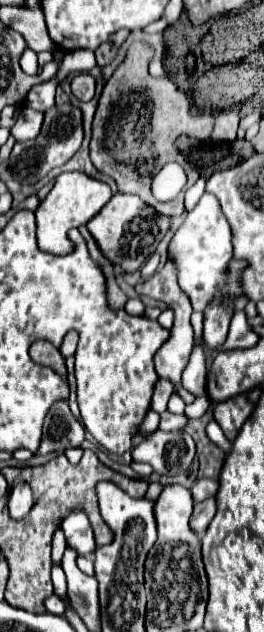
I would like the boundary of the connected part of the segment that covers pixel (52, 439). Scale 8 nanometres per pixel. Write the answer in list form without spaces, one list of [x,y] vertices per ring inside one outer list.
[[[56,401],[44,419],[42,439],[36,453],[46,455],[52,451],[64,451],[68,447],[78,447],[82,439],[84,439],[84,429],[72,415],[68,403]]]

